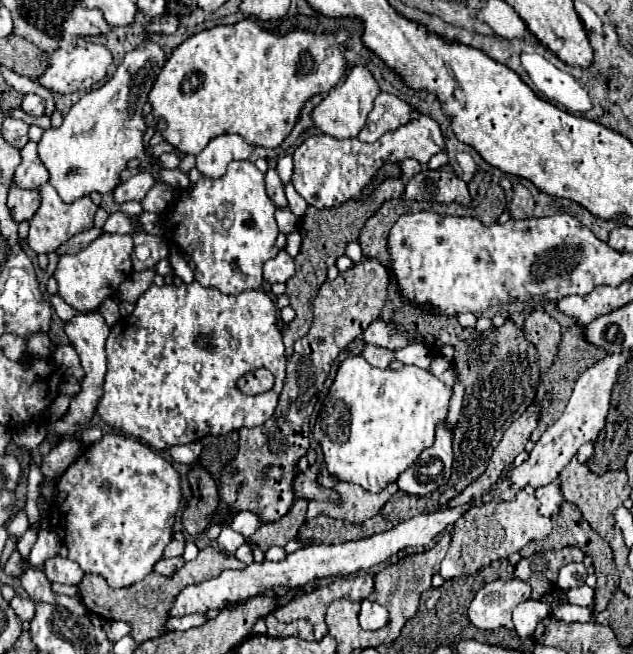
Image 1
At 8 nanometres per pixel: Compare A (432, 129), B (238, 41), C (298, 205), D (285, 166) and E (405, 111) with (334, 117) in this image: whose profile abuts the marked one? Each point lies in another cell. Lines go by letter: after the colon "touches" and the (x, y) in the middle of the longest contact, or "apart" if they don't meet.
A: touches (338, 138)
B: touches (334, 86)
C: apart
D: apart
E: touches (368, 114)

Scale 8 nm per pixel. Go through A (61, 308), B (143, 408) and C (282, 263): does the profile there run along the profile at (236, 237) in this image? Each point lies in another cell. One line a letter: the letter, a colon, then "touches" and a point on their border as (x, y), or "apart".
A: apart
B: touches (224, 292)
C: touches (266, 261)

